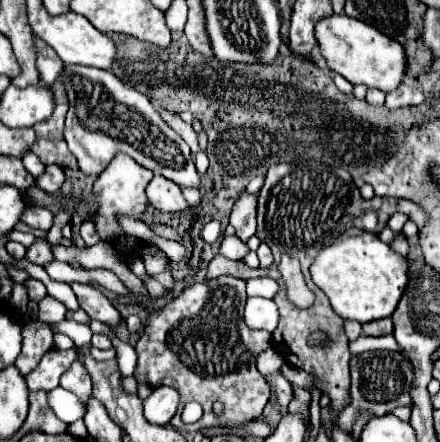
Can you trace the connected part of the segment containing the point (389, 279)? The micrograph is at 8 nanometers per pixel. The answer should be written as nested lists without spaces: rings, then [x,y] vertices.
[[[351,227],[339,239],[335,239],[333,245],[319,251],[319,255],[315,257],[315,261],[311,265],[311,279],[327,295],[333,311],[339,317],[355,319],[359,323],[369,323],[375,319],[389,317],[395,311],[395,307],[401,299],[401,293],[407,285],[407,259],[393,253],[391,247],[385,245],[377,235]]]

